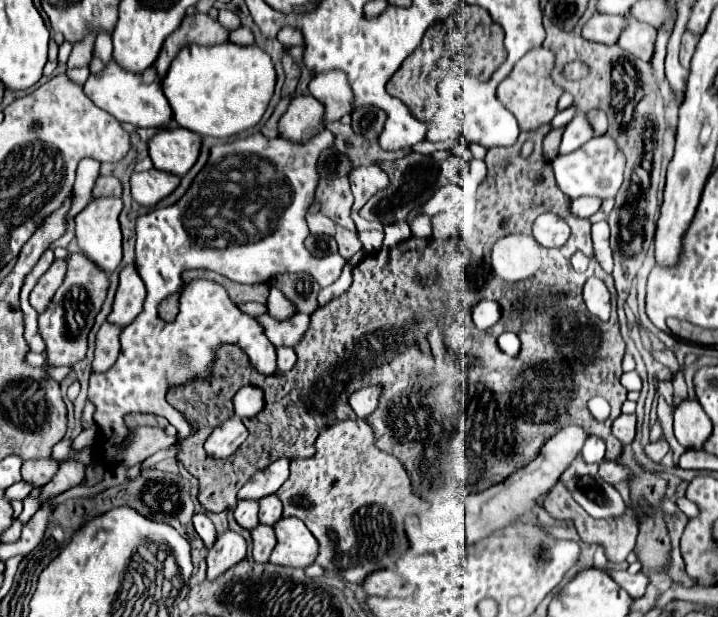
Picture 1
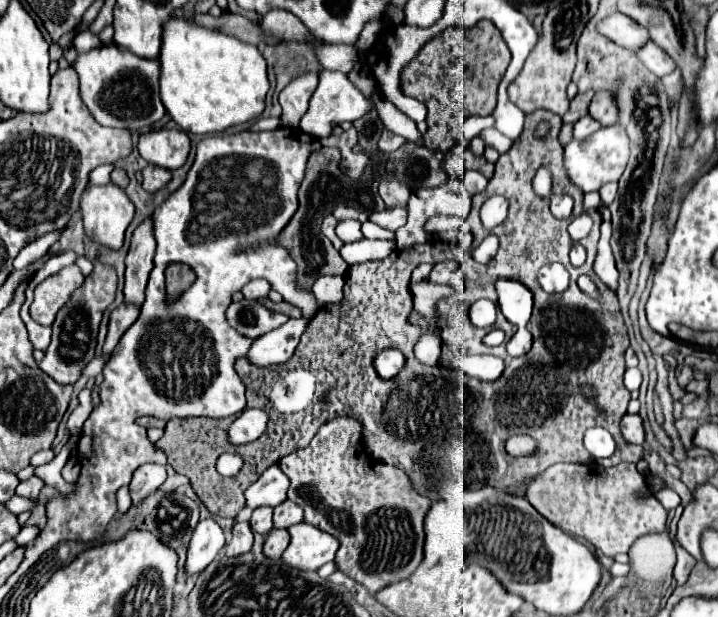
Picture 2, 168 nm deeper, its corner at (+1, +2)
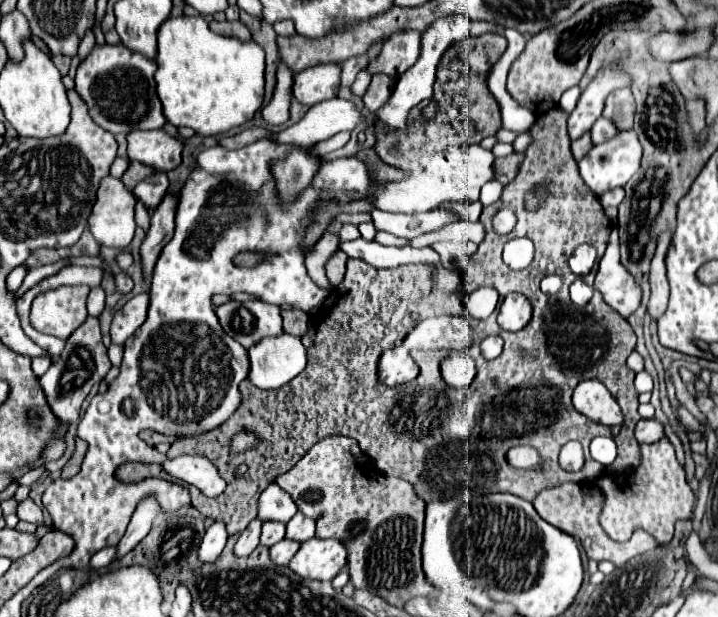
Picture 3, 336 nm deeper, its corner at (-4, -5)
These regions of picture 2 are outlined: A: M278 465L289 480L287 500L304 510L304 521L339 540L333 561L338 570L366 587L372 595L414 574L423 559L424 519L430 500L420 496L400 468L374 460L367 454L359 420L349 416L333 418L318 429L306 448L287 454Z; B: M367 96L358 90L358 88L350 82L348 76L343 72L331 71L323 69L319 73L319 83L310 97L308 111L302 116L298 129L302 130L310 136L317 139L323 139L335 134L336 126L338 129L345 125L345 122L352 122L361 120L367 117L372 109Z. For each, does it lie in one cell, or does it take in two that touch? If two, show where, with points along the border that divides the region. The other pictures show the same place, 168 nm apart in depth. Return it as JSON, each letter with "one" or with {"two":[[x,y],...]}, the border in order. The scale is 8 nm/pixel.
{"A":"one","B":"one"}

